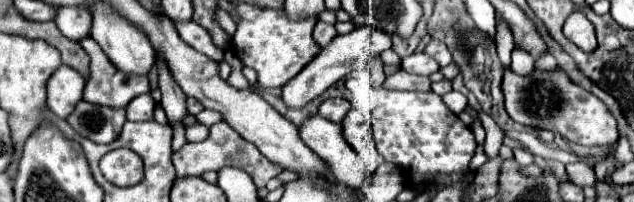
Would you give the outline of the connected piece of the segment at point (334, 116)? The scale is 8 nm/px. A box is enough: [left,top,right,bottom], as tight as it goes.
[319,98,351,122]

